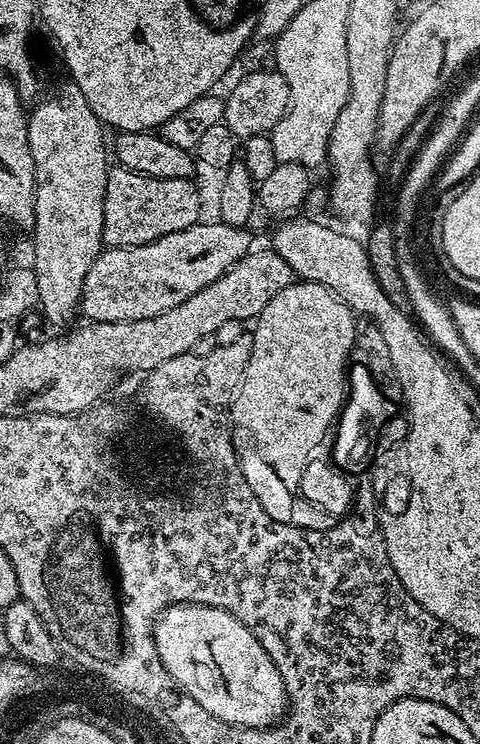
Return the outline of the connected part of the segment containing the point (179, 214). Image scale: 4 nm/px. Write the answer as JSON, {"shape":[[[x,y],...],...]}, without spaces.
{"shape":[[[119,166],[106,178],[104,195],[104,244],[110,248],[142,246],[201,223],[200,192],[192,180],[150,178]]]}

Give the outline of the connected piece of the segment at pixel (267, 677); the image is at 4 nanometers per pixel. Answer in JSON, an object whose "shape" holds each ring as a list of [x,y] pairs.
{"shape":[[[175,604],[161,613],[152,632],[158,656],[168,671],[171,683],[215,720],[239,728],[270,728],[284,719],[288,695],[282,674],[278,666],[274,666],[270,654],[266,654],[262,642],[258,642],[258,638],[254,638],[252,631],[234,618],[234,614],[221,608],[211,608],[209,604]]]}

